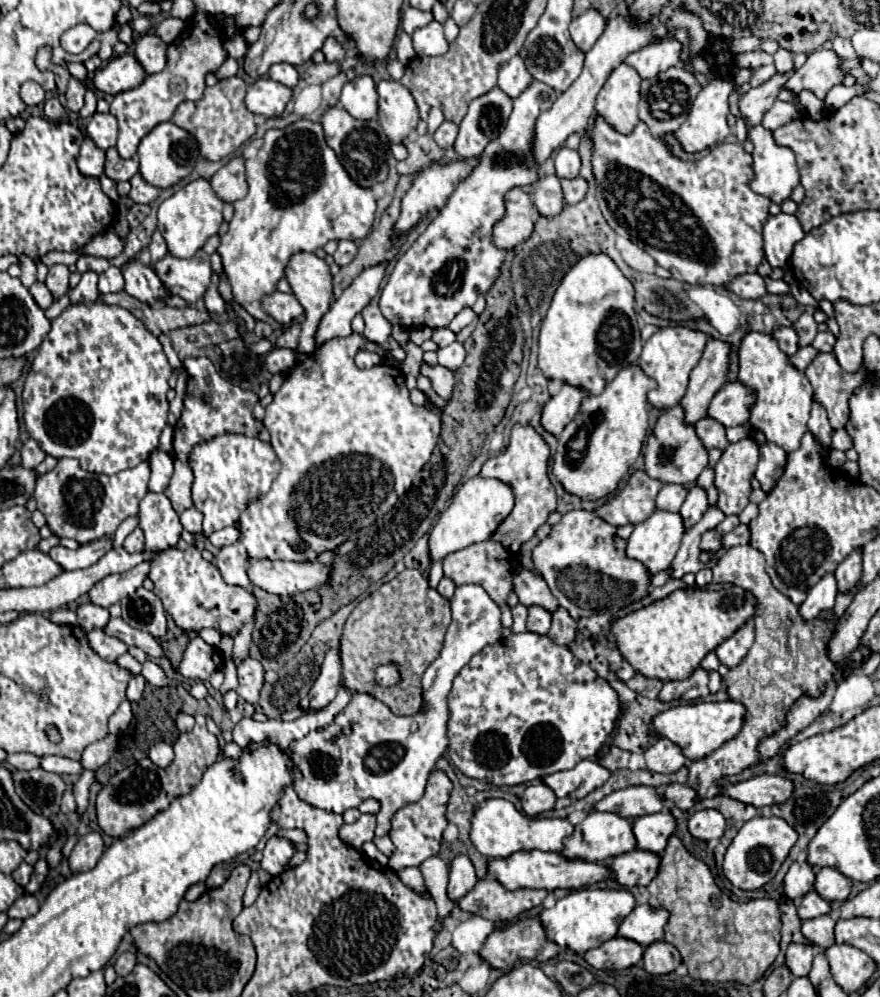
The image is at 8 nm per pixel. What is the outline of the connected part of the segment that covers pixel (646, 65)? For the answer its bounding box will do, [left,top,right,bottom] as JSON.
[624,41,680,79]

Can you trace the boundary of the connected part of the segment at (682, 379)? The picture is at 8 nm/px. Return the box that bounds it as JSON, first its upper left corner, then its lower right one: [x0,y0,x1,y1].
[638,327,706,409]

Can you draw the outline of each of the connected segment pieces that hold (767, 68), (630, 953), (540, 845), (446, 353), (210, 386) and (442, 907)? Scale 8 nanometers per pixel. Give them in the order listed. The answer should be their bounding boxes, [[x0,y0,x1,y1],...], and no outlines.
[[750,65,776,87],[584,937,644,969],[470,799,572,859],[438,341,466,371],[164,357,262,513],[418,857,454,917]]

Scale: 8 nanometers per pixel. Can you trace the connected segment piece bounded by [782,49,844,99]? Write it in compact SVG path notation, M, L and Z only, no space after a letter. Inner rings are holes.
M814 51L808 55L806 63L790 77L782 89L786 91L812 91L818 99L824 99L826 93L842 83L844 71L840 71L840 59L836 59L834 51Z

